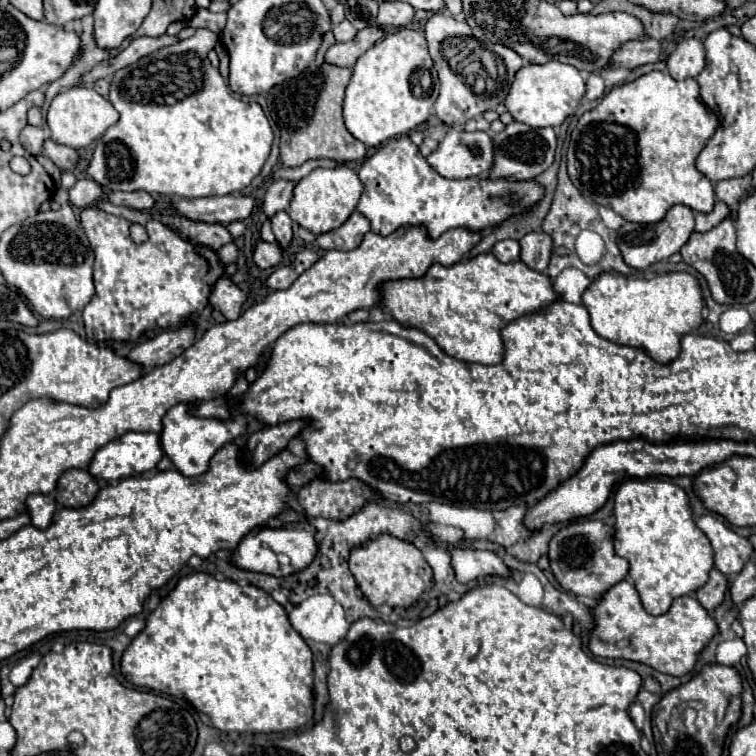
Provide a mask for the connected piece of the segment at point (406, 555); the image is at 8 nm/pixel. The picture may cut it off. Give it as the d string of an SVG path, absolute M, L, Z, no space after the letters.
M381 533L379 537L353 547L349 557L349 569L373 607L381 607L387 603L389 607L411 607L417 603L419 595L429 589L431 569L423 559L421 551L403 539L397 539L389 533Z

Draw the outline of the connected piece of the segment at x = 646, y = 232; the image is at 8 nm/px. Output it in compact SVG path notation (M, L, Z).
M675 205L667 211L667 215L651 225L641 225L641 223L625 223L619 233L617 233L617 245L623 253L623 259L627 265L635 269L645 269L657 261L663 261L677 253L693 233L693 211L685 205Z

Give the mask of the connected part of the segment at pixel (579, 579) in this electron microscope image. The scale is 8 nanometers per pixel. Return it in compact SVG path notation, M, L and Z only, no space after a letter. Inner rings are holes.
M597 519L577 521L563 527L549 543L549 561L555 579L565 591L591 599L599 599L607 587L623 581L629 569L629 563L613 551L613 527Z

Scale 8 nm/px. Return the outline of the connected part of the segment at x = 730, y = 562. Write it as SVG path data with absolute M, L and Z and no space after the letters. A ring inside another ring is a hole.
M703 515L697 521L697 527L705 533L713 547L713 563L723 575L735 575L743 569L743 565L751 557L751 543L731 531L725 523L721 523L713 515Z

